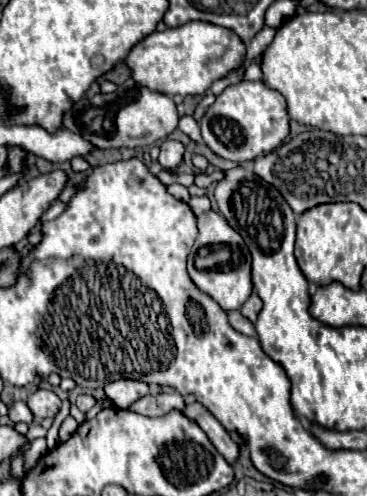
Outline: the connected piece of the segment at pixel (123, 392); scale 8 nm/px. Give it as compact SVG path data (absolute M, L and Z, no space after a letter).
M114 381L114 383L108 383L104 391L106 391L106 397L114 401L116 407L126 409L136 399L148 395L148 385L144 385L142 381Z

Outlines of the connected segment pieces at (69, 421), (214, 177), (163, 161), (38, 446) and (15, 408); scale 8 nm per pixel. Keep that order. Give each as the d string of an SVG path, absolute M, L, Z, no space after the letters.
M66 417L64 423L60 425L60 441L62 441L62 443L68 441L68 439L76 433L76 429L78 429L78 423L74 421L74 417Z
M215 171L213 173L198 173L196 177L194 177L194 183L198 185L198 187L208 187L210 183L218 182L222 180L224 174L222 171Z
M166 139L162 145L160 145L160 157L158 157L158 163L166 169L176 169L184 157L184 143L180 141L174 141L174 139Z
M34 439L34 441L30 443L28 453L24 455L24 473L28 473L30 469L34 469L36 463L40 461L40 457L46 455L46 453L48 453L48 449L46 449L46 439Z
M14 401L14 403L10 405L8 417L10 417L14 423L24 421L24 423L28 423L28 425L30 425L30 423L34 421L34 417L32 417L32 413L30 413L30 409L28 409L28 405L26 405L24 401Z

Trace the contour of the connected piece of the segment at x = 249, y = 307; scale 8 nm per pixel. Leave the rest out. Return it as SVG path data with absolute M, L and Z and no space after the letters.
M252 291L252 295L248 297L248 301L240 307L240 313L242 313L250 323L256 323L256 317L258 317L260 309L262 309L262 301L260 301L260 297L256 295L256 291Z

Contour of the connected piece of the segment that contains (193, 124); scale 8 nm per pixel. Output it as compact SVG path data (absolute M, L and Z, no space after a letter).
M182 117L179 119L178 128L196 143L202 143L202 136L197 121L194 117Z

